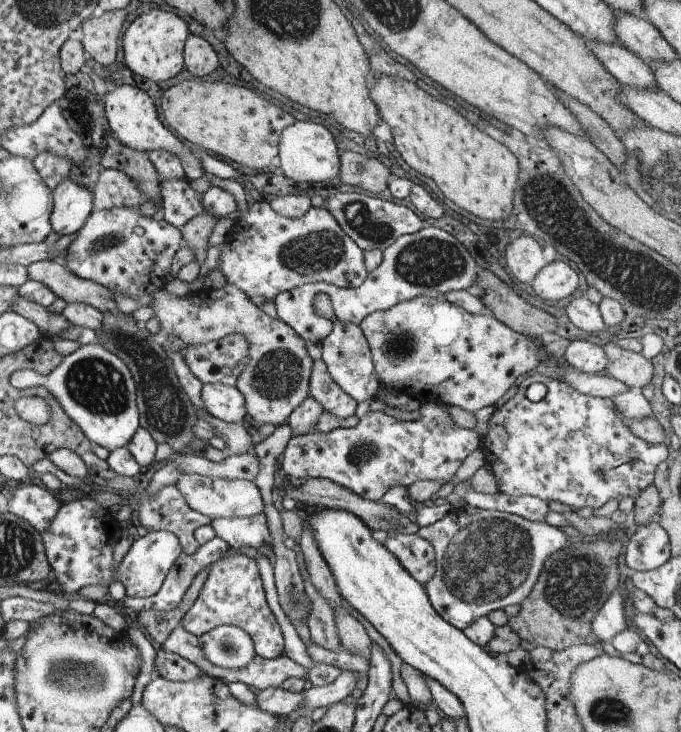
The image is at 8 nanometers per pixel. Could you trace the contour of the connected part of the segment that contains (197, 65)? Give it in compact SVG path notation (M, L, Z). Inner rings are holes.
M192 34L188 50L184 50L184 62L188 62L188 72L192 76L208 76L218 68L218 56L204 38Z

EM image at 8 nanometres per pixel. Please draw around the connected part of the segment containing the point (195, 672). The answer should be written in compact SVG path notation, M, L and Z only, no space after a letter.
M159 649L154 662L154 675L171 681L186 682L200 678L203 674L199 666L179 654Z

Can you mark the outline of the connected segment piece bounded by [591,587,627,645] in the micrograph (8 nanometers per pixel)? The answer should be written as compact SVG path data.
M626 587L612 594L606 605L599 611L593 622L592 631L595 632L597 644L608 643L620 632L627 630L624 601L626 600Z

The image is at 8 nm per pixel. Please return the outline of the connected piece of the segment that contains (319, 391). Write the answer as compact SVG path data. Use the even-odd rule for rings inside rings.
M316 359L312 378L310 378L309 394L314 397L325 410L338 418L348 418L355 414L357 403L354 398L350 398L334 380L328 372L323 359Z

